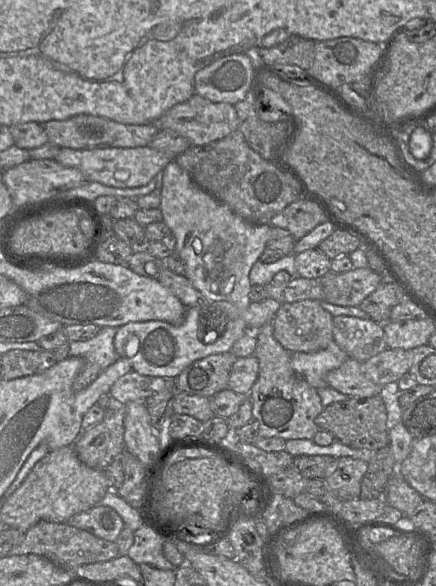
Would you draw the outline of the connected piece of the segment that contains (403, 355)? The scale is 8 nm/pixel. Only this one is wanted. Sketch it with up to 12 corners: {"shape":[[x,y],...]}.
{"shape":[[386,348],[362,363],[374,383],[392,387],[411,366],[411,350]]}

